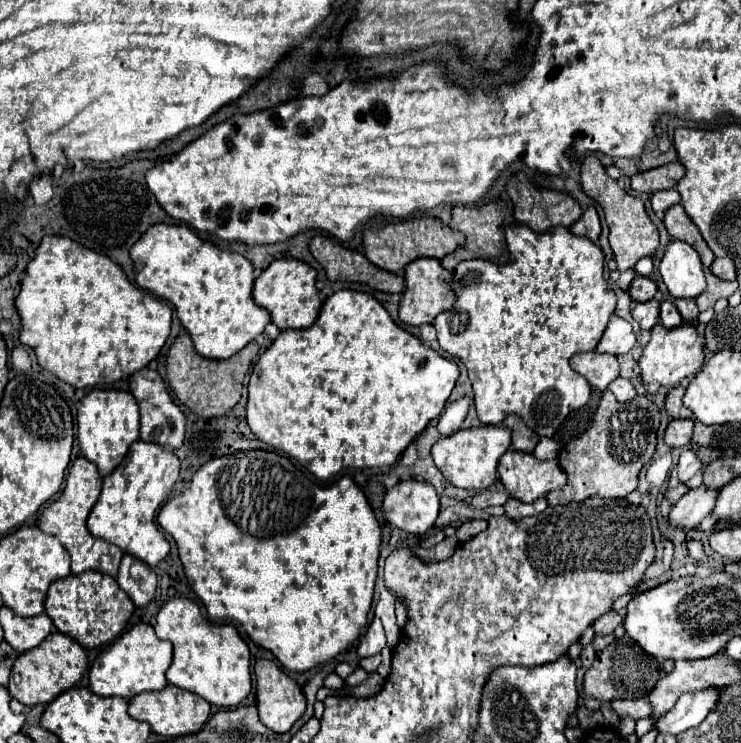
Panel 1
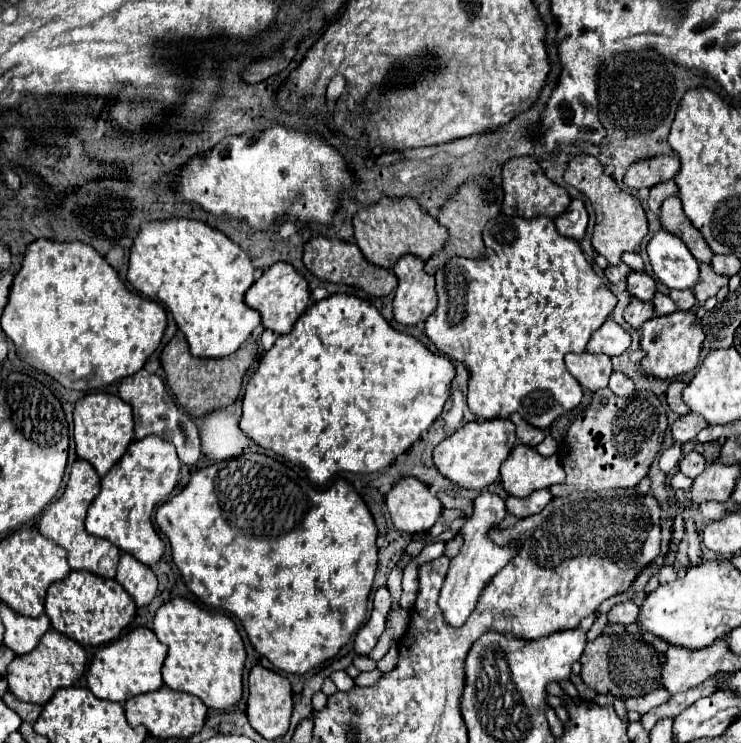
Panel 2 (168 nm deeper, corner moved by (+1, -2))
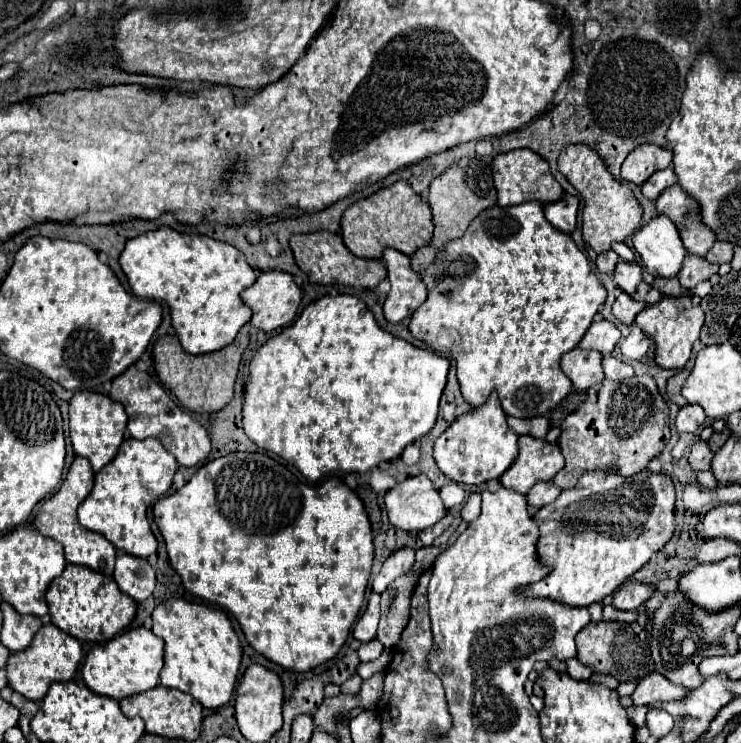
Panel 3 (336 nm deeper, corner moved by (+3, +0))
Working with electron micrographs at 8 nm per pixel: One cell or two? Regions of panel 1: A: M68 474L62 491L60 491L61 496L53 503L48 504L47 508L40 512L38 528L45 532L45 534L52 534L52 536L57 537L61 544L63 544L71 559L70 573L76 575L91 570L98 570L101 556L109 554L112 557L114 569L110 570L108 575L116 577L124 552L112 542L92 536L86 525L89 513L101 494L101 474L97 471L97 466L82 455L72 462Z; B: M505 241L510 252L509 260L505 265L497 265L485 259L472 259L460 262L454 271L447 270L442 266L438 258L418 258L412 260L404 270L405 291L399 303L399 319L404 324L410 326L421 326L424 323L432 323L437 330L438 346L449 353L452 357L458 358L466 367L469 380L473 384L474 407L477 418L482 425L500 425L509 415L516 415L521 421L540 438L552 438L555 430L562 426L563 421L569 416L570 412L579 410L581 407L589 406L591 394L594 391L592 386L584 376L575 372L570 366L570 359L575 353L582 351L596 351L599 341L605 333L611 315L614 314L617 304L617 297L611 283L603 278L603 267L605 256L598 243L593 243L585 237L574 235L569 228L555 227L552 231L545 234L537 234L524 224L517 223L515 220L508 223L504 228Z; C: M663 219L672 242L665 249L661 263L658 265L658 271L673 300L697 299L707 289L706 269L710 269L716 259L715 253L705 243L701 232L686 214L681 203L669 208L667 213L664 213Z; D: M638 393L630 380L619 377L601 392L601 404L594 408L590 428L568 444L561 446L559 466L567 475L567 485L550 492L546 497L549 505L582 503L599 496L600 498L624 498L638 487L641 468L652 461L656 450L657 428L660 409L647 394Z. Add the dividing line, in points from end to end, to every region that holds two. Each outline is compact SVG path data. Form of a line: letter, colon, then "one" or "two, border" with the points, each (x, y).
A: one
B: two, border (454, 271), (451, 286), (456, 299), (449, 310), (439, 313), (432, 322)
C: two, border (672, 240), (681, 239), (688, 243), (698, 254), (705, 269)
D: two, border (608, 389), (621, 402), (631, 399), (638, 393)

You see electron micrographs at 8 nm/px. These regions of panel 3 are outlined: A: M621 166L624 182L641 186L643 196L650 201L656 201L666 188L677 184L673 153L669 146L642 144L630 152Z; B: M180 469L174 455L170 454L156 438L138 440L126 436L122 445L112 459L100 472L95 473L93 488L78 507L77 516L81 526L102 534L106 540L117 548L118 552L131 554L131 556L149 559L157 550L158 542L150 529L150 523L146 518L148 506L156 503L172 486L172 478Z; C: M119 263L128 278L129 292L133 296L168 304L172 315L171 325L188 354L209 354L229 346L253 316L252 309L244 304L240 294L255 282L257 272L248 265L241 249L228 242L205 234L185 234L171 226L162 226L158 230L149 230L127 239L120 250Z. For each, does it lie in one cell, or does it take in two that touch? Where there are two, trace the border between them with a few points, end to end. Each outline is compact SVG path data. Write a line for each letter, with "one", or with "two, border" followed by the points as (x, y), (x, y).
A: two, border (672, 165), (653, 173), (641, 186)
B: one
C: one

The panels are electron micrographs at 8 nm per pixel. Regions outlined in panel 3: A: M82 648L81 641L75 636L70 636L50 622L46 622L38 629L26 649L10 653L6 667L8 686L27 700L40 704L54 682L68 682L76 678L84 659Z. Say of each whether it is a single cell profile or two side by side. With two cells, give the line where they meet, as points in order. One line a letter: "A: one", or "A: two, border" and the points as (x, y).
A: one

